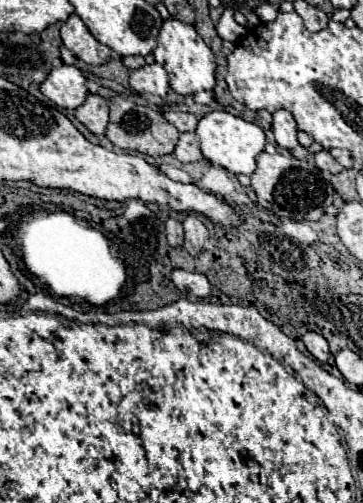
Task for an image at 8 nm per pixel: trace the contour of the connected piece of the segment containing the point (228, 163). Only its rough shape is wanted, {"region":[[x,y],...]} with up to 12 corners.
{"region":[[210,111],[196,127],[204,157],[236,175],[256,171],[260,125]]}

